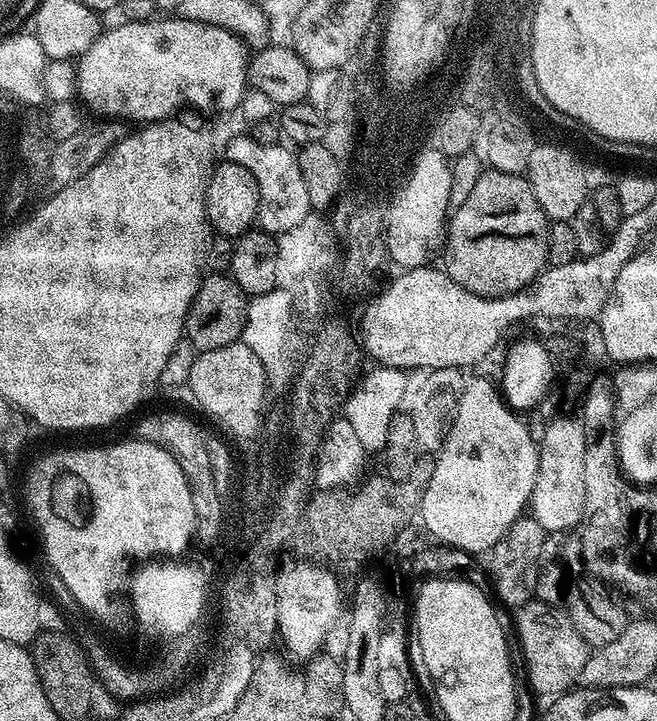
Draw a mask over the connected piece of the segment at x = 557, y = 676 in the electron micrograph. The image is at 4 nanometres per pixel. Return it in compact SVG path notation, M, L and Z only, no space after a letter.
M533 598L530 602L526 602L515 609L514 616L516 616L516 636L520 639L521 650L524 651L524 664L528 667L528 684L532 687L533 694L541 696L544 702L557 700L579 679L580 671L590 655L588 643L582 638L582 634L578 634L578 630L574 630L567 611L544 604L541 600Z

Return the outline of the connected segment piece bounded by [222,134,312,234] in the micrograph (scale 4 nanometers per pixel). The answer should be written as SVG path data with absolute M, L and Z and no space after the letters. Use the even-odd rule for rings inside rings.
M251 134L236 136L228 144L222 154L224 160L234 162L238 166L246 166L250 174L254 174L254 182L258 182L260 195L260 214L258 224L269 234L279 234L298 226L310 212L312 203L310 194L306 194L306 182L302 178L300 161L297 153L283 143L263 145L256 142ZM291 150L293 152L291 152Z

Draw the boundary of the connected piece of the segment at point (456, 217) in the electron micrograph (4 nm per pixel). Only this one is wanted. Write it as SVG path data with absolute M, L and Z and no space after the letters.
M469 194L466 197L466 202L462 202L462 206L455 209L447 221L446 252L448 248L448 265L446 265L446 271L448 277L454 282L458 282L458 286L462 286L479 296L489 296L490 298L509 296L511 292L529 287L548 264L548 248L542 248L542 242L540 242L538 252L522 252L522 248L514 248L514 242L510 242L510 238L504 238L504 236L490 236L490 240L488 240L484 234L478 240L478 206L480 206L480 202L474 202L474 194Z

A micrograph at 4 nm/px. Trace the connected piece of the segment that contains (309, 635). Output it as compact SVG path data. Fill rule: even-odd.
M292 568L292 572L284 572L284 576L280 576L280 615L276 618L276 626L279 639L282 642L284 639L286 651L301 652L305 658L312 658L325 647L324 639L341 619L336 614L336 585L332 584L332 576L328 576L328 572L320 572L320 568Z

